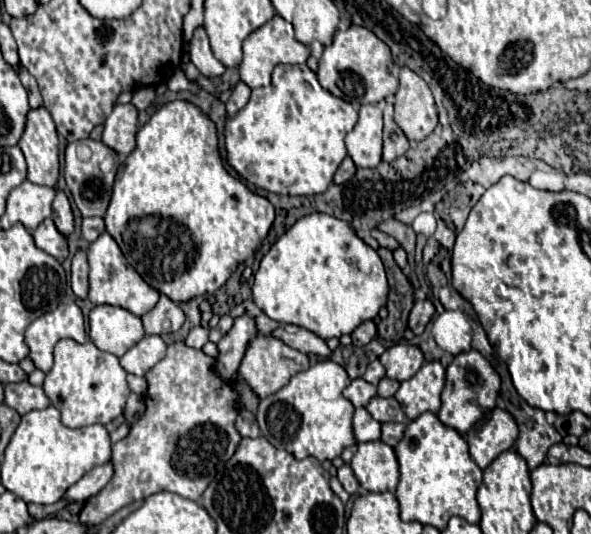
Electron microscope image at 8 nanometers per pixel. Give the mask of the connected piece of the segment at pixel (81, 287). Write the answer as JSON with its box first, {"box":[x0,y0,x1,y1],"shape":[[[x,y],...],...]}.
{"box":[72,251,88,299],"shape":[[[78,251],[72,259],[72,291],[80,299],[88,299],[88,263],[86,253]]]}

